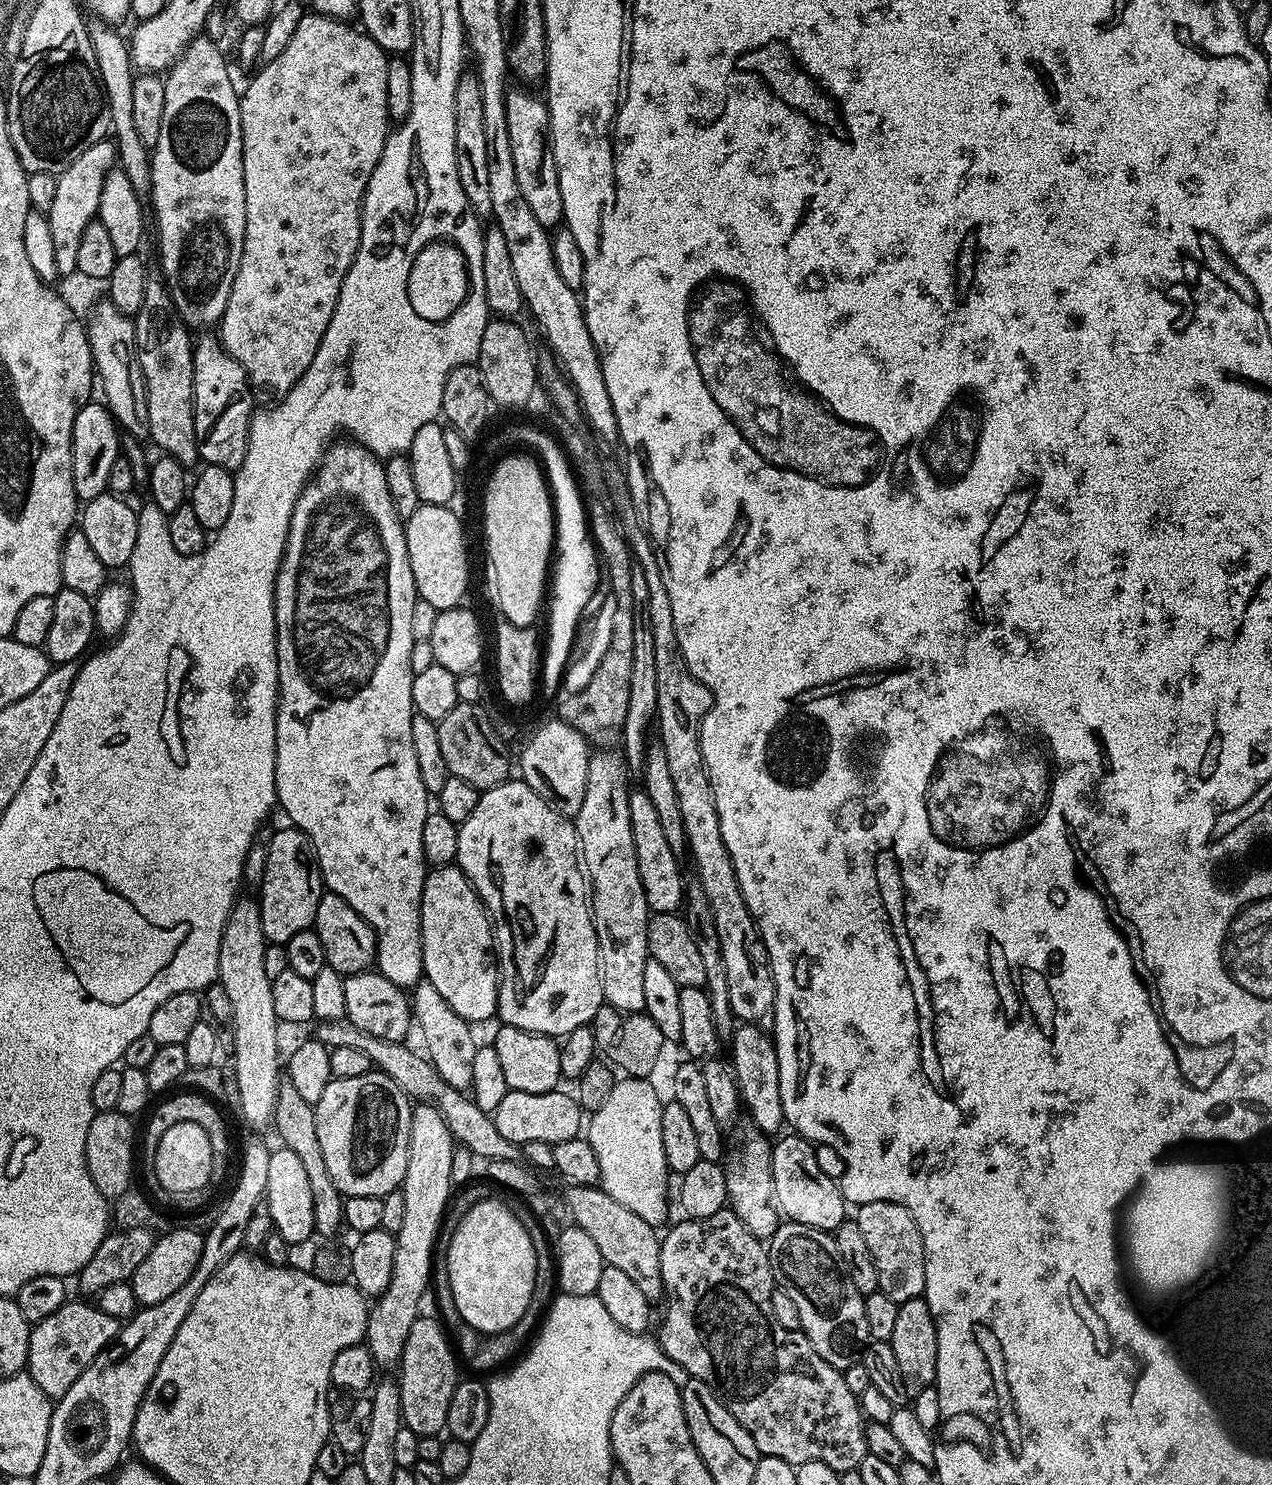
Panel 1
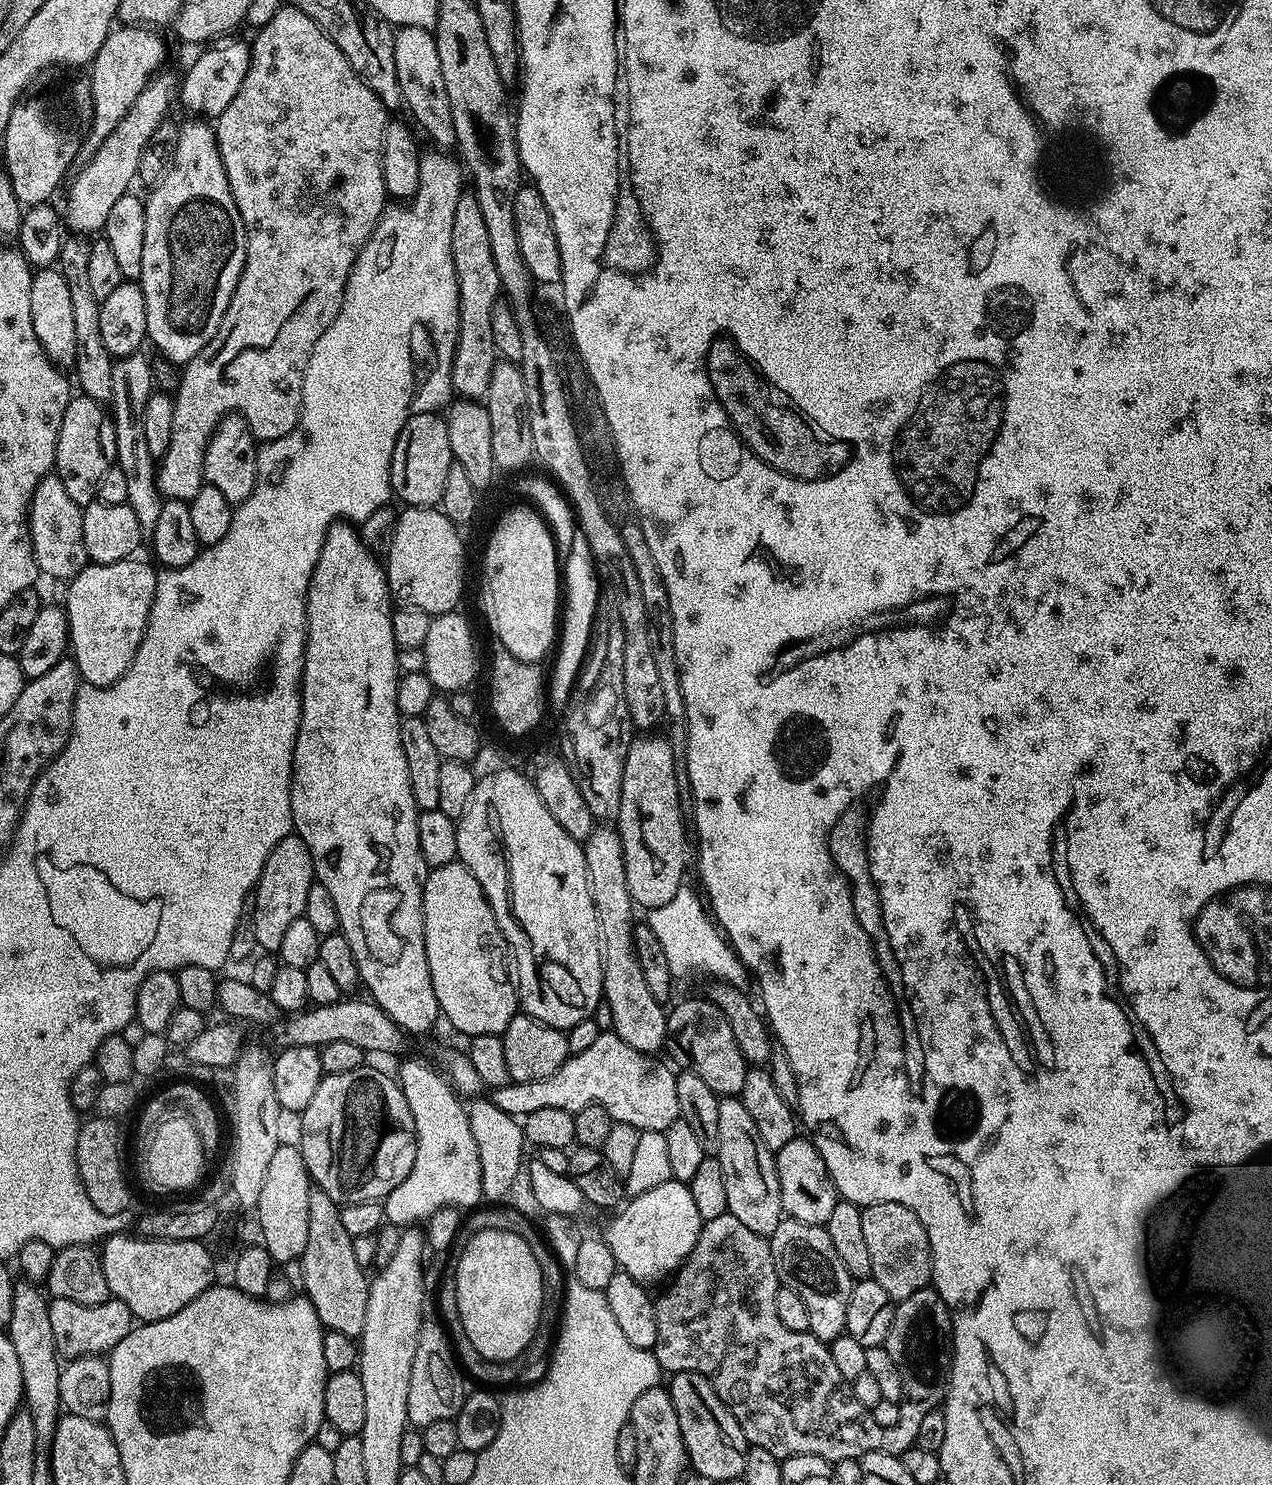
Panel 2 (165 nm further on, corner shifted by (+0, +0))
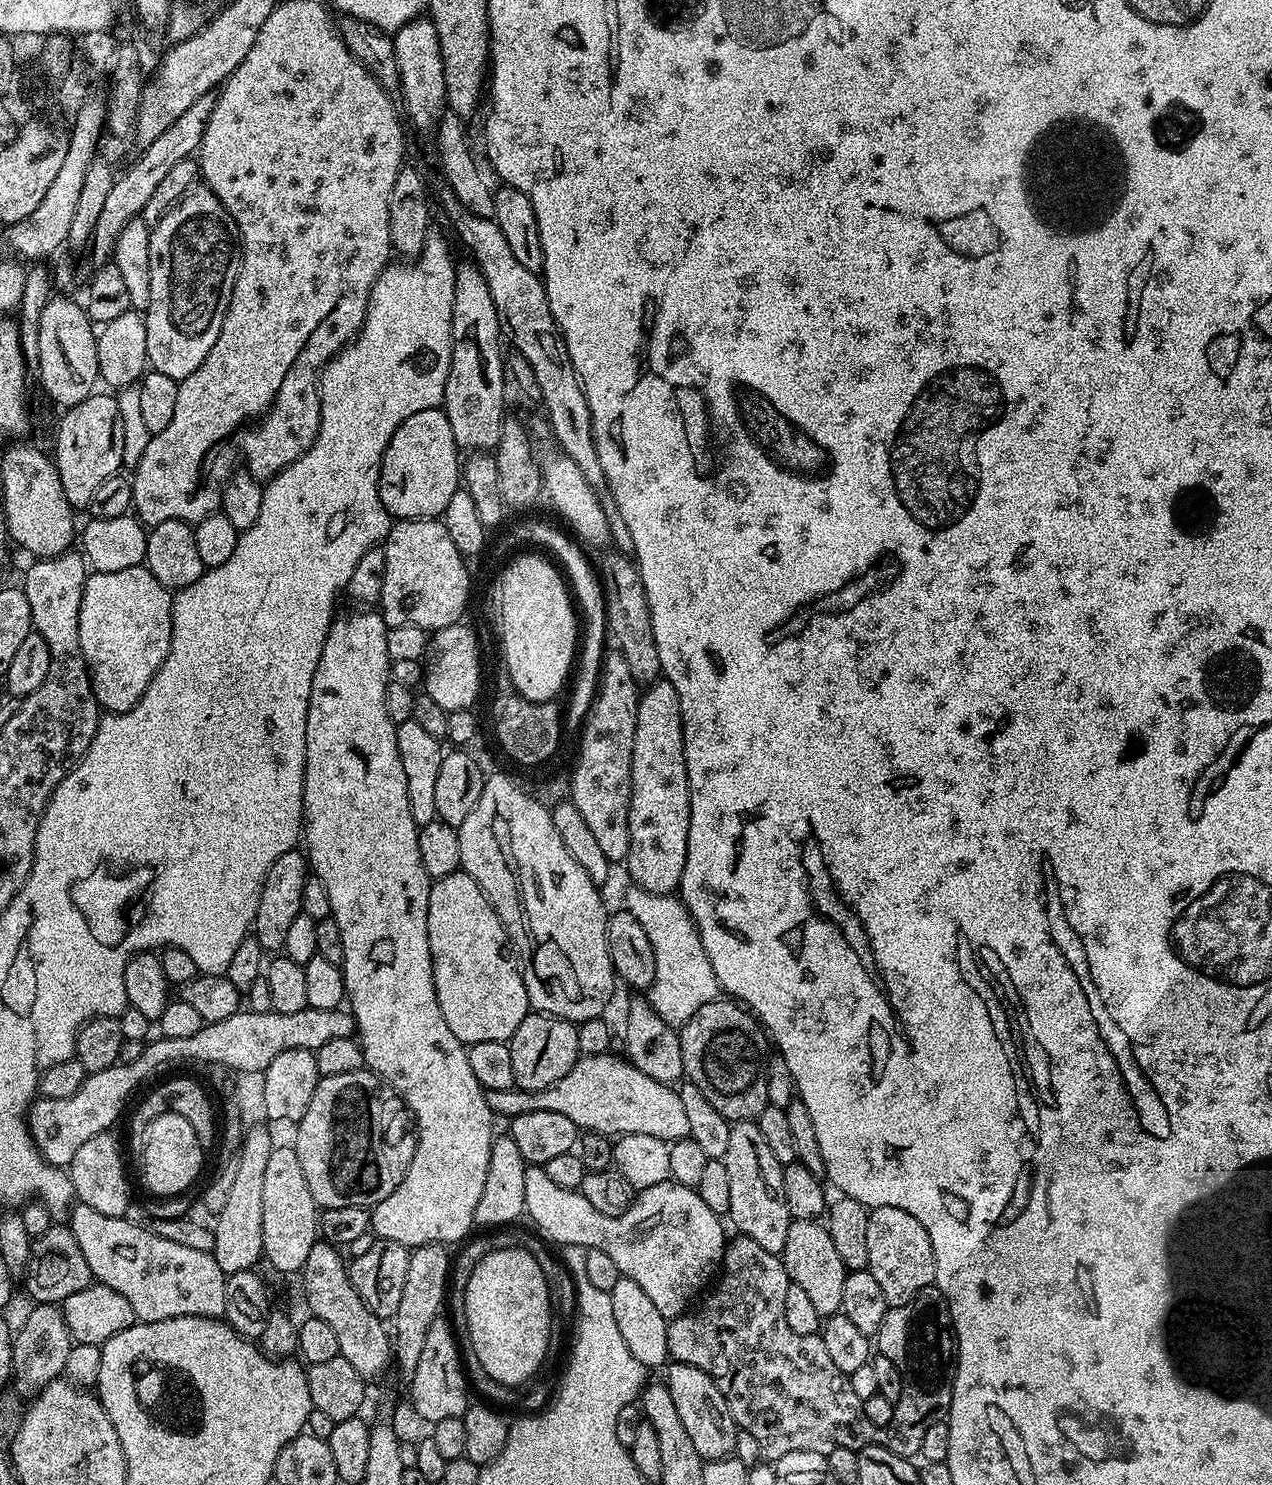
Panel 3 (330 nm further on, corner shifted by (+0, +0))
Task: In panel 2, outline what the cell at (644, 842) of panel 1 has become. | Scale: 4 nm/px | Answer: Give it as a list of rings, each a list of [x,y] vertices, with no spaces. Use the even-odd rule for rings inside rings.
[[[636,738],[626,754],[626,766],[622,770],[622,802],[614,824],[624,846],[626,886],[632,895],[633,905],[640,907],[641,904],[644,910],[666,906],[685,883],[684,814],[680,810],[682,790],[676,778],[677,763],[667,739],[648,741]]]

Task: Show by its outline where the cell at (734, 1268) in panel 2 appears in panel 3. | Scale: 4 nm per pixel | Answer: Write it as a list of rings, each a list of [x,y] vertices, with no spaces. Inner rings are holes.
[[[739,1234],[733,1235],[733,1237],[733,1240],[731,1237],[731,1239],[727,1241],[724,1250],[724,1258],[719,1265],[718,1275],[714,1280],[716,1289],[714,1289],[700,1305],[697,1303],[695,1307],[685,1312],[683,1316],[676,1316],[673,1320],[668,1322],[666,1346],[668,1347],[669,1357],[671,1357],[675,1363],[698,1366],[698,1370],[710,1374],[714,1386],[718,1386],[718,1390],[722,1390],[722,1398],[726,1398],[726,1406],[734,1418],[737,1429],[746,1434],[751,1434],[751,1436],[758,1441],[761,1453],[763,1453],[769,1461],[775,1462],[781,1460],[786,1454],[794,1454],[795,1452],[817,1452],[818,1454],[827,1456],[828,1453],[838,1450],[839,1448],[854,1448],[859,1450],[865,1448],[865,1446],[870,1443],[887,1445],[892,1451],[899,1452],[902,1456],[911,1457],[914,1449],[922,1442],[922,1434],[926,1434],[926,1430],[930,1430],[930,1426],[941,1423],[941,1421],[947,1417],[948,1411],[950,1410],[950,1402],[952,1401],[954,1378],[956,1377],[956,1327],[952,1324],[952,1315],[948,1309],[947,1302],[944,1301],[944,1295],[942,1295],[939,1288],[935,1286],[924,1288],[910,1302],[906,1302],[897,1308],[889,1307],[886,1318],[882,1318],[882,1326],[878,1326],[874,1337],[875,1351],[881,1356],[890,1358],[890,1362],[894,1362],[894,1366],[900,1368],[900,1373],[904,1376],[904,1381],[902,1382],[902,1394],[894,1401],[896,1405],[894,1427],[889,1432],[877,1430],[874,1426],[874,1422],[870,1422],[870,1418],[866,1418],[864,1402],[858,1398],[858,1394],[854,1394],[854,1386],[850,1386],[848,1373],[838,1370],[838,1366],[834,1366],[834,1362],[830,1358],[830,1353],[826,1351],[826,1342],[822,1342],[820,1335],[794,1334],[794,1330],[790,1330],[790,1326],[786,1326],[786,1290],[788,1289],[790,1281],[788,1272],[784,1269],[783,1259],[781,1259],[777,1253],[758,1246],[758,1242],[754,1242],[754,1238],[741,1236]]]

